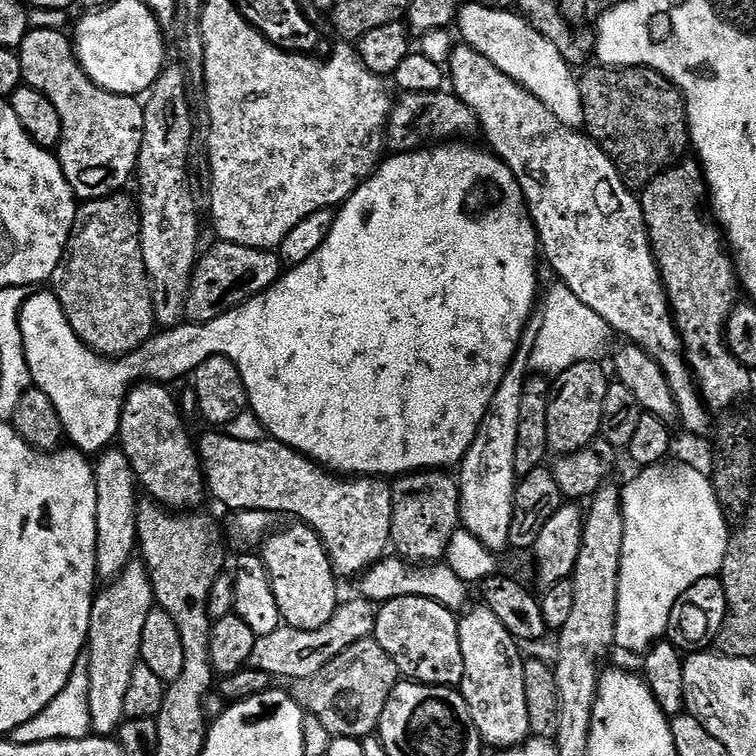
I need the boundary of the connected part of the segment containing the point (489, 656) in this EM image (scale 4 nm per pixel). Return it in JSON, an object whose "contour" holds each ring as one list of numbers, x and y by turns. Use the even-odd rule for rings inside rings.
{"contour":[[471,608,459,617,465,674,458,691,470,710,470,718,474,718,481,741,487,747,489,744,497,750,518,748,532,736,530,713,526,711,526,681,522,675,525,657,520,656,521,645,488,608]]}

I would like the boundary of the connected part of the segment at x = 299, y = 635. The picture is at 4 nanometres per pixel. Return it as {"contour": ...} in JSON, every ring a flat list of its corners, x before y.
{"contour":[[363,598,355,599,349,604,341,603,334,618,330,618,326,626,318,626,318,630,298,630,281,626,278,630,274,630,274,634,259,637,253,653,248,658,247,667,269,672,274,678,285,676,288,680,301,680,301,682,311,680,318,674,318,670,322,670,322,666,338,658,342,650,354,646,354,642,362,642,373,635,377,605]]}

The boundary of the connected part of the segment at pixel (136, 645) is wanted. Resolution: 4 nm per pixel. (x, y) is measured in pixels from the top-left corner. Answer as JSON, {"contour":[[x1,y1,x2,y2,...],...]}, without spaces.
{"contour":[[129,561,116,580,97,591,90,610,86,659,90,670,90,722,92,732,111,737,125,719,130,670,139,661,142,631,155,607,155,596,143,561]]}

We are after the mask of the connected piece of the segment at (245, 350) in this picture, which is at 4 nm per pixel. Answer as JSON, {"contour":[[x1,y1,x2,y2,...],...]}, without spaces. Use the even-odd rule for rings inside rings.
{"contour":[[445,142,439,146,429,146,418,152,398,152,389,155,373,172,372,177,364,183,359,184,352,192,351,196,339,205,336,212,336,221,330,230,330,234,326,238,326,242,322,242,322,246,318,246,318,250,314,250,314,254,310,254,310,258,306,258,306,262,295,265,291,270,285,271,277,280,274,286,270,286,264,291,263,296,255,296,250,298,242,306,238,306,234,310,230,310,226,314,222,314,218,318,214,318,205,324,193,324,185,322,179,324,176,328,165,328,157,331,153,336,145,342,142,346,135,348,133,352,125,352,123,356,109,358,102,356,100,353,94,351,93,348,86,347,78,338,78,334,74,334,74,330,70,326,70,322,66,318,66,314,62,310,62,306,56,301,56,297,48,290,36,290,25,299,23,306,20,308,20,329,22,330,22,342,24,343,24,359,28,363,29,374,31,376,31,383,35,387,42,390,42,394,46,394,46,398,50,398,50,402,54,402,54,410,58,410,58,418,64,427,65,437,70,441,71,447,85,453,85,454,99,454,109,447,119,437,120,434,120,419,122,418,122,410,124,409,124,400,128,397,128,392,131,388,135,388,141,382,169,382,168,380,176,380,179,376,187,377,189,374,196,371,196,368,202,363,206,362,206,358,211,356,225,356,230,358,230,362,234,362,234,366,238,366,238,374,242,374,242,382,246,382,246,394,248,395,248,408,258,417,262,422,265,433,271,439,277,440,278,443,284,443,286,447,300,452,302,455,315,461,324,468,331,470,336,474,347,474,349,477,381,477,381,478,395,478,404,475,405,472,419,472,421,470,444,470,452,464,452,466,459,465,463,460,464,455,468,453,469,446,474,442,474,438,478,434,480,424,484,420,485,414,488,412,490,402,496,393,496,387,502,382,502,378,506,374,506,370,510,366,512,356,516,353,516,347,520,345,520,336,524,332,524,328,528,321,533,319,534,312,532,307,537,307,538,292,536,296,536,287,539,286,540,280,536,277,536,256,538,260,538,237,536,229,532,226,532,215,528,213,528,204,524,200,522,194,522,186,518,186,518,178,514,178,514,174,510,170,510,166,504,163,499,156,493,154,491,151,485,150,483,147,475,148,472,142]]}

